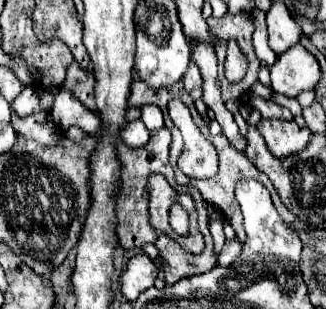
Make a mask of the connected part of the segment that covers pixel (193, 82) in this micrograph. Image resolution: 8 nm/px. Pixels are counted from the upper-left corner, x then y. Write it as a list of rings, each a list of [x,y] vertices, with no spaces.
[[[193,61],[189,63],[189,69],[187,69],[185,77],[183,77],[183,83],[185,83],[185,91],[193,97],[193,101],[201,99],[201,95],[203,95],[203,89],[201,89],[203,79],[201,79],[201,73],[199,73],[199,69],[197,69],[197,65]]]

